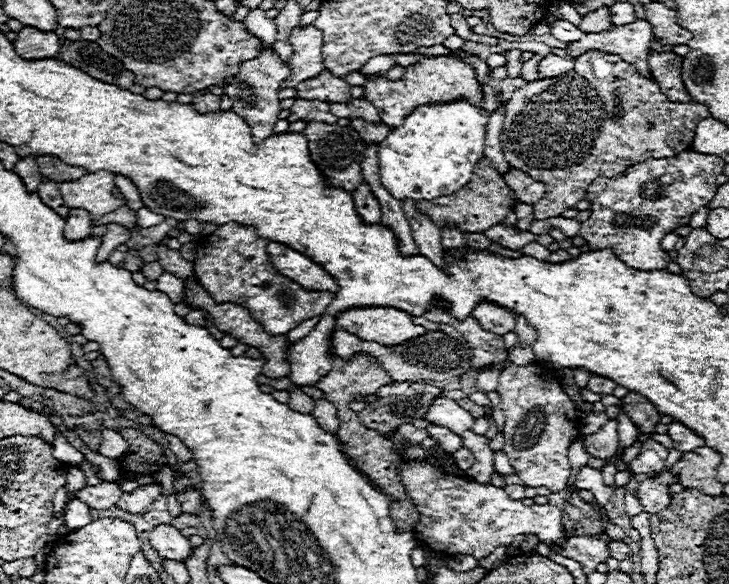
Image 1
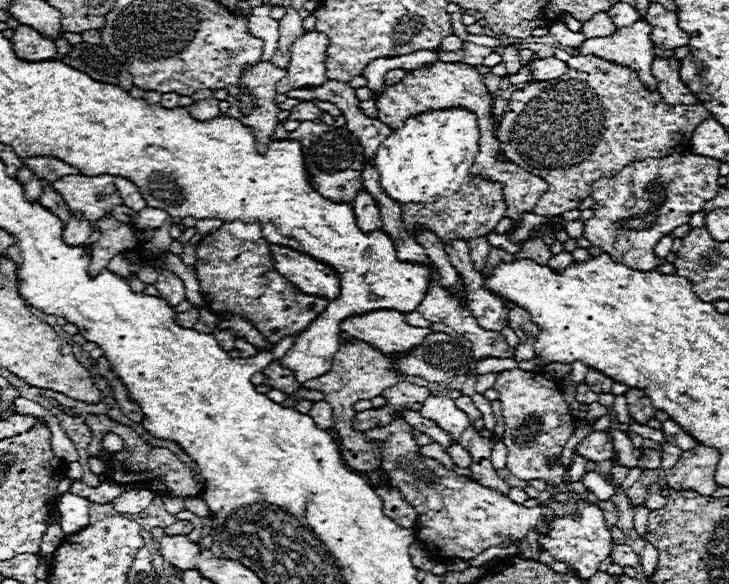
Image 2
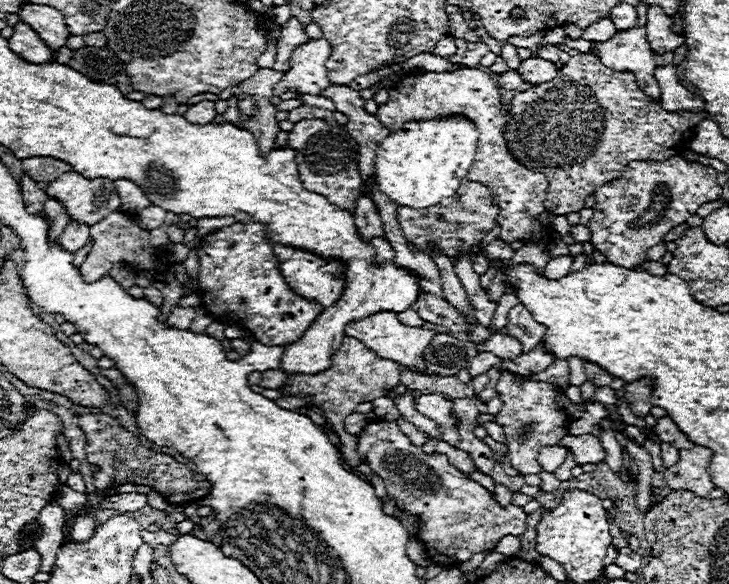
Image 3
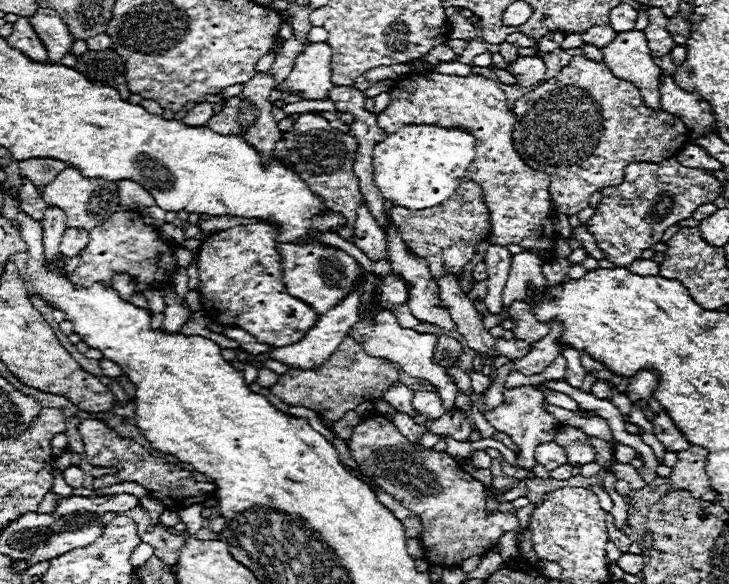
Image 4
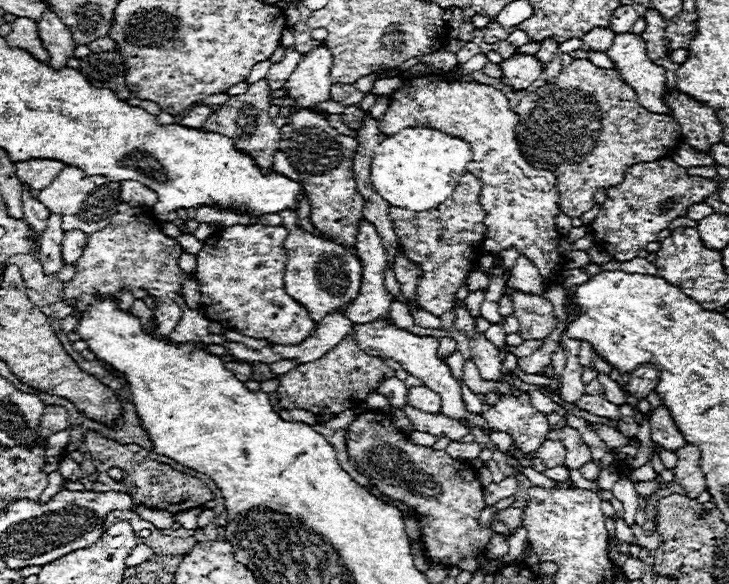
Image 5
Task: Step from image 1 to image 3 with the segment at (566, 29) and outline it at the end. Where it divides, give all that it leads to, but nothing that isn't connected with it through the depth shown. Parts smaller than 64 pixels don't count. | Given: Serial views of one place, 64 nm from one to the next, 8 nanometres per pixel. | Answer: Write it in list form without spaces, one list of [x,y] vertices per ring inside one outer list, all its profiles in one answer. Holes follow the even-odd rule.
[[[564,36],[562,44],[568,46],[568,48],[574,48],[578,52],[590,52],[590,48],[592,48],[592,42],[588,42],[584,38],[568,38],[568,36]]]

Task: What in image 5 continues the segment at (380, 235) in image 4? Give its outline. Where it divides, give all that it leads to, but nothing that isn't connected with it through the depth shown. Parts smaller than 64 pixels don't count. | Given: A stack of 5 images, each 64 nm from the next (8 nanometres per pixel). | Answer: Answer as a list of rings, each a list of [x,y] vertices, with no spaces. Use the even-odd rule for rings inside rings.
[[[364,216],[360,218],[358,226],[360,228],[358,228],[358,236],[356,236],[356,250],[360,254],[360,260],[362,260],[362,266],[364,266],[364,278],[362,278],[360,292],[358,292],[356,300],[346,310],[354,324],[374,322],[376,318],[390,316],[390,304],[392,304],[392,296],[390,296],[390,292],[384,286],[384,268],[386,268],[386,262],[388,260],[386,260],[386,250],[384,250],[382,238],[376,232],[376,228],[372,226],[372,222],[368,222]]]

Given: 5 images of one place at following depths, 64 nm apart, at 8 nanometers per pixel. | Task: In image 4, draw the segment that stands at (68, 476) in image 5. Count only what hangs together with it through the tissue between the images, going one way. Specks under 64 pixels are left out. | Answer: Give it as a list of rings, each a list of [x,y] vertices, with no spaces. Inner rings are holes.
[[[70,466],[66,472],[64,472],[64,480],[68,486],[72,488],[80,488],[82,486],[82,470],[78,466]]]

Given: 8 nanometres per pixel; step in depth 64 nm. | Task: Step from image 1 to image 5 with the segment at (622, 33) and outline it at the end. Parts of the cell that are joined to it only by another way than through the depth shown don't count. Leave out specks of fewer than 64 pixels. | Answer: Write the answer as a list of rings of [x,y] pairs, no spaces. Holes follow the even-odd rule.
[[[626,32],[626,34],[616,34],[614,44],[606,50],[606,56],[616,64],[616,70],[620,72],[620,76],[624,78],[624,82],[628,82],[638,98],[640,98],[640,106],[644,106],[646,110],[656,110],[656,114],[664,112],[668,114],[668,108],[664,104],[664,90],[666,90],[666,70],[662,66],[656,66],[648,54],[646,54],[646,44],[638,34]]]

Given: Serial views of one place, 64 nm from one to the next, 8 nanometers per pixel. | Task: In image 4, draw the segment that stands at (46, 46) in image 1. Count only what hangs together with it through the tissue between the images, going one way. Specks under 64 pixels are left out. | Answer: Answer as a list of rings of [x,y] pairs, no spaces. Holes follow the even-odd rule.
[[[20,18],[18,22],[14,22],[14,32],[8,36],[8,46],[28,54],[28,58],[32,58],[34,62],[48,62],[48,52],[30,26],[28,18]]]

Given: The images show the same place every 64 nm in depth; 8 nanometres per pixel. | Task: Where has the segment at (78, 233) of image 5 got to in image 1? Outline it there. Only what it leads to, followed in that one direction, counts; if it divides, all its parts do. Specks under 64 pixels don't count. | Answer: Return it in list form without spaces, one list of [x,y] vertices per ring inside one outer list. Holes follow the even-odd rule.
[[[70,208],[68,218],[66,218],[66,226],[64,226],[64,236],[68,240],[80,240],[90,236],[92,232],[92,220],[90,214],[82,208]]]

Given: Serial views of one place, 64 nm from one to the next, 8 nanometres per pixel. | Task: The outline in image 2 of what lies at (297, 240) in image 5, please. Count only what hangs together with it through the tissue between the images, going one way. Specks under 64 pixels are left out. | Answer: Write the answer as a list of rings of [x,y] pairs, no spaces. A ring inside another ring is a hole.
[[[272,244],[270,252],[276,262],[276,270],[280,270],[280,274],[290,282],[296,282],[300,290],[308,290],[308,294],[328,294],[328,298],[338,296],[340,280],[326,264],[278,244]]]

